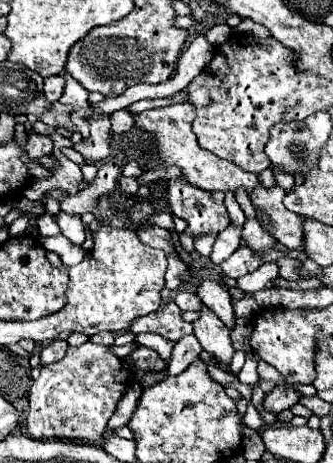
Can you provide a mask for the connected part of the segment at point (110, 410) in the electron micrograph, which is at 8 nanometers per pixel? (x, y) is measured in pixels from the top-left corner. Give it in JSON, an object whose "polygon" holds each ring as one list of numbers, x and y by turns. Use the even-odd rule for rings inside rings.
{"polygon":[[91,341,69,347,67,355,53,363,41,367,39,379,33,383,29,391,29,415,27,415,27,431,33,439,67,439,67,441,83,441,83,443,99,443,107,431,107,421,115,413,115,407,129,385,135,381,135,371,123,359,113,353,113,347,95,345]]}

